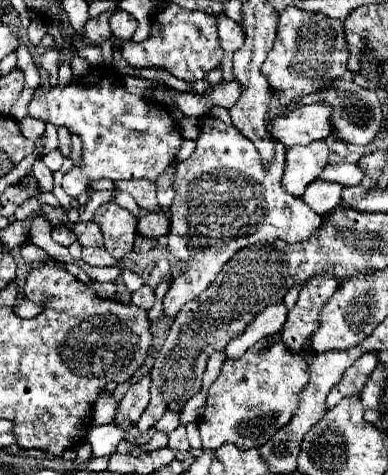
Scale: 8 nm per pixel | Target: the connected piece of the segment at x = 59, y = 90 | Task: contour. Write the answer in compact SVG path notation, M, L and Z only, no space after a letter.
M90 69L82 77L72 77L72 83L66 87L54 85L42 97L34 95L28 105L28 117L66 127L82 139L82 165L72 167L62 181L70 197L84 193L86 181L102 177L112 181L142 177L156 181L162 171L176 161L182 145L179 126L176 127L168 109L128 93L124 83L108 69Z

